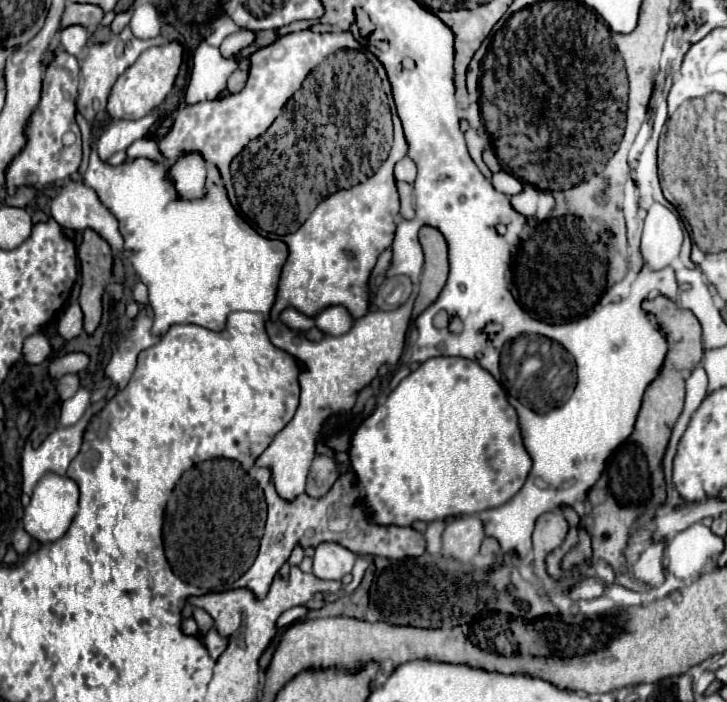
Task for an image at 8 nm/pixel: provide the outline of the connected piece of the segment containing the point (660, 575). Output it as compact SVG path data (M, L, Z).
M657 540L645 548L645 552L635 562L635 578L645 582L647 586L655 588L665 580L665 566L663 566L663 552L665 540Z

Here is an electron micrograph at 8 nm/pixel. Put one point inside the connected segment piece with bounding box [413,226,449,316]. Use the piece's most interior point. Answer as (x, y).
(434, 276)

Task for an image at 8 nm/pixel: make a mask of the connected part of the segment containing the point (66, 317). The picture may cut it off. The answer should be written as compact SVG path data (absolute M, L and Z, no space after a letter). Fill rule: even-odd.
M71 304L65 314L61 316L59 324L57 324L57 334L67 342L77 338L83 332L83 312L79 308L79 304Z

